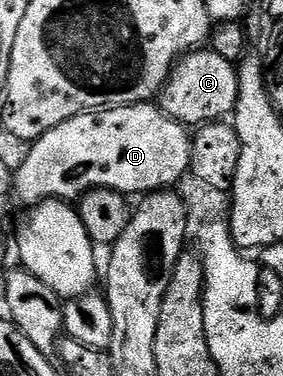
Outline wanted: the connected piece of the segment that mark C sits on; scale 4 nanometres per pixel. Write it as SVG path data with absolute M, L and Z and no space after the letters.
M214 50L188 52L171 69L171 75L161 89L158 107L164 114L184 126L214 124L230 117L235 111L239 70L232 61L221 58Z

